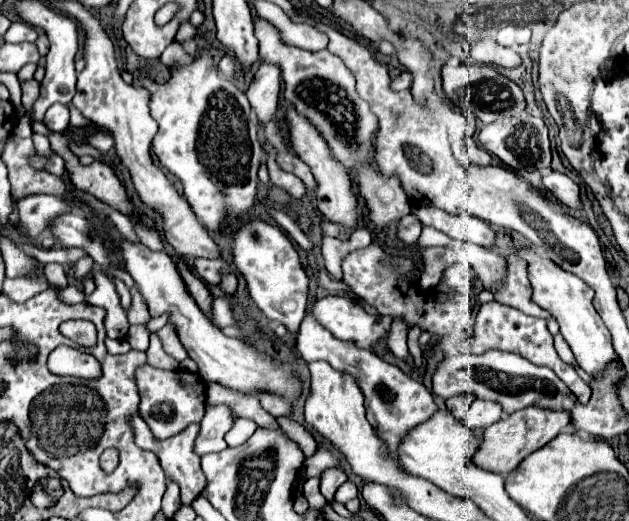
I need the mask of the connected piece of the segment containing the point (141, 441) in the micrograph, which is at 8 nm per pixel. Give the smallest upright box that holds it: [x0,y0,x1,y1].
[128,414,206,504]

